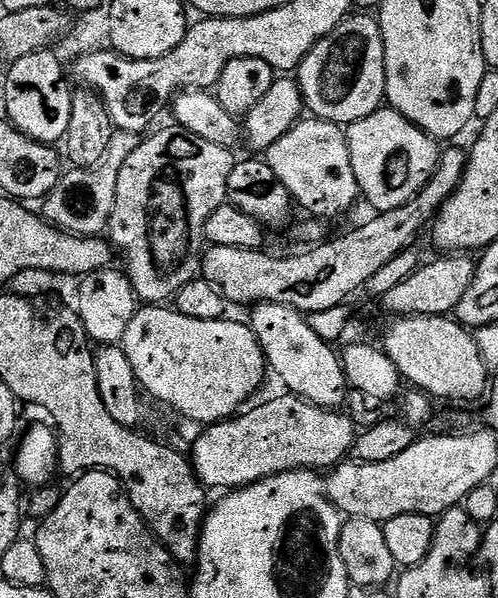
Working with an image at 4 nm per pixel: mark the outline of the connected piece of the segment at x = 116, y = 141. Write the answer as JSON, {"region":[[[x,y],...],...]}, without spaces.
{"region":[[[116,130],[109,142],[105,158],[98,164],[91,168],[72,167],[64,171],[57,186],[53,186],[51,193],[42,201],[43,219],[63,232],[73,233],[74,236],[103,236],[108,231],[117,198],[117,174],[121,174],[125,158],[129,158],[129,154],[137,150],[140,139],[140,134]]]}

